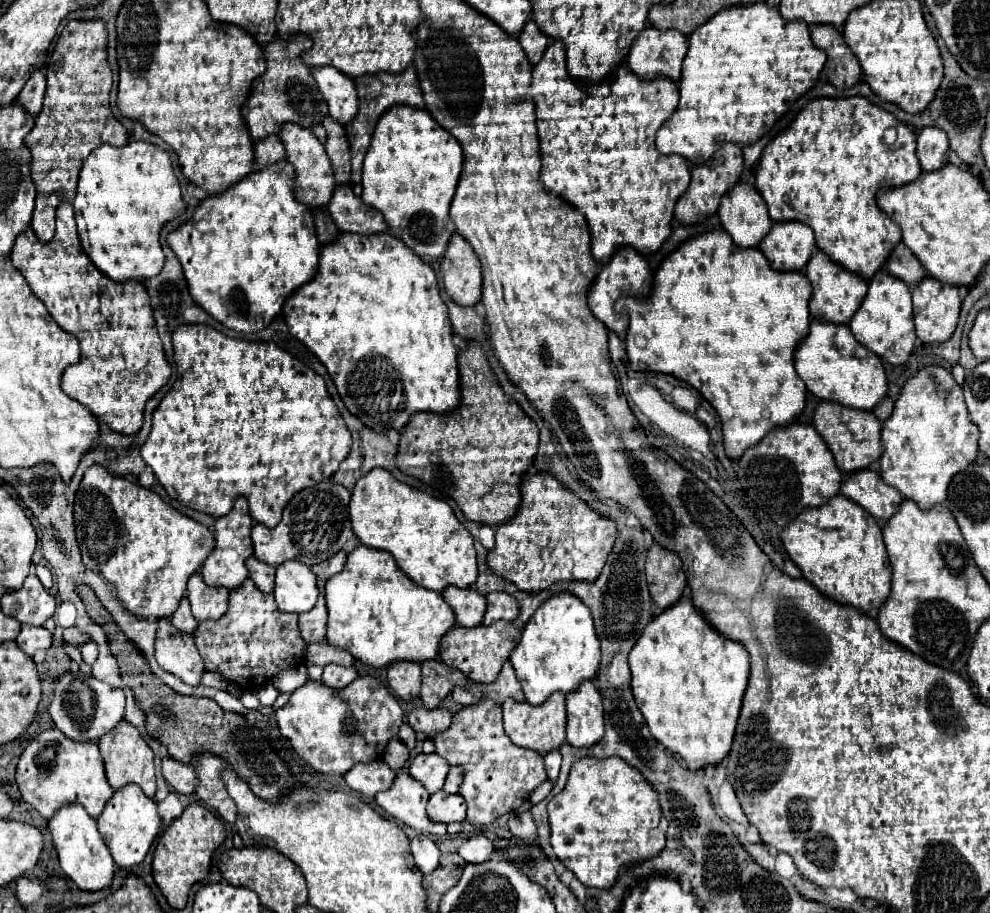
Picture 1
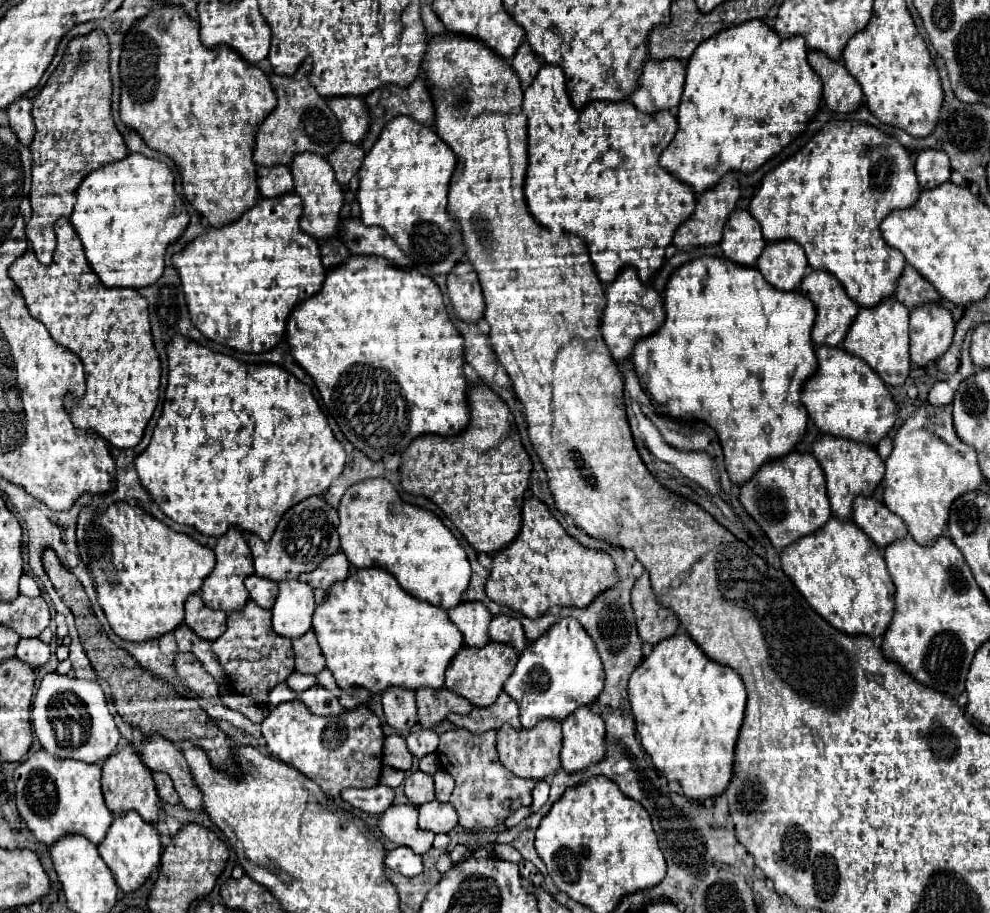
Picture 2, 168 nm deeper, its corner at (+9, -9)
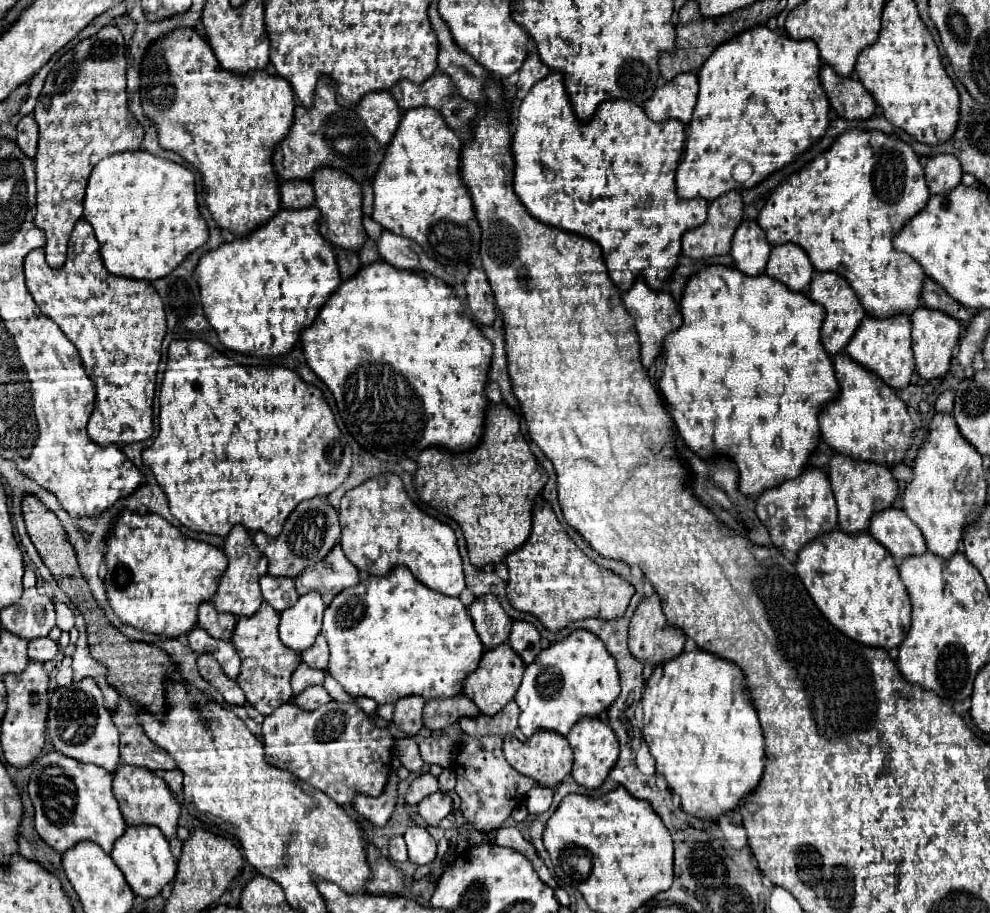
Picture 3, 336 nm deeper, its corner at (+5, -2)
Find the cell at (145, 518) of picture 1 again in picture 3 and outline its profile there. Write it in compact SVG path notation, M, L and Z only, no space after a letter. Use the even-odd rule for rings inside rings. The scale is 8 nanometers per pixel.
M123 512L111 532L113 536L107 542L107 554L105 554L107 564L105 592L109 606L121 618L121 622L137 630L169 638L177 638L193 630L197 624L199 604L215 594L217 582L227 568L227 556L223 554L223 550L193 538L189 540L173 524L169 524L165 518L157 514L145 514L141 518L137 512Z

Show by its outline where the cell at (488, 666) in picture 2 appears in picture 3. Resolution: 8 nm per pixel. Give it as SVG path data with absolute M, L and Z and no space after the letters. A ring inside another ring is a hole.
M501 644L501 646L495 646L493 650L485 650L485 654L481 656L481 664L477 670L473 670L471 674L467 674L465 682L463 682L463 694L473 700L481 714L497 714L509 700L513 700L517 688L519 688L519 682L521 682L521 676L523 676L523 670L525 670L525 664L521 660L521 656L511 650L509 644Z

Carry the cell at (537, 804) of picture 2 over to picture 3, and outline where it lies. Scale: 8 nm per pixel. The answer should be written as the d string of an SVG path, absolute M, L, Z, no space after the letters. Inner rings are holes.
M535 786L529 790L527 794L527 808L529 814L541 814L551 806L551 798L553 798L553 788L545 788L545 786Z

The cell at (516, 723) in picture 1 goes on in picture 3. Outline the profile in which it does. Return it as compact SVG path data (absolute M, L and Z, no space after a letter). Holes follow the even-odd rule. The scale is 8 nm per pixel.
M537 730L537 734L533 734L533 738L527 738L525 742L519 742L509 734L503 738L503 754L517 772L549 788L557 786L571 772L571 766L573 766L573 750L567 738L561 734L553 734L553 730Z

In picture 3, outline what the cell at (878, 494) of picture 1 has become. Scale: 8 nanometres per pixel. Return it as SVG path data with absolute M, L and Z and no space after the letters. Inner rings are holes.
M899 508L873 514L869 534L879 544L883 544L897 562L901 562L909 554L923 554L927 550L921 530Z

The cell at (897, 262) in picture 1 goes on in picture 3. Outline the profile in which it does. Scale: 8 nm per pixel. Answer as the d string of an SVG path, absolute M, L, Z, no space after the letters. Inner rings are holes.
M931 278L923 280L923 288L921 288L921 304L927 308L935 308L941 310L949 316L953 316L955 320L969 324L971 320L971 312L961 306L957 300L953 300L941 286L937 286L937 282L933 282Z

